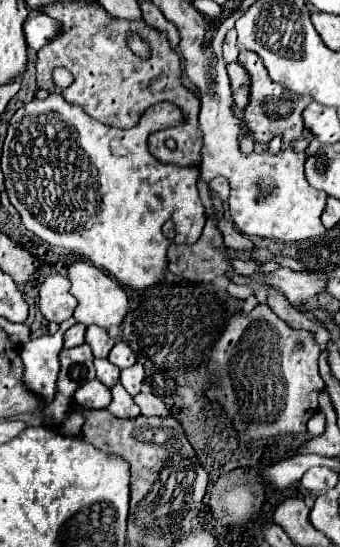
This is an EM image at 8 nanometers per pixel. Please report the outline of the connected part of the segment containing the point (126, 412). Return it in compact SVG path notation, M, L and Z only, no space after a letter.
M120 382L116 386L112 386L112 402L106 410L110 414L114 414L116 418L136 418L136 416L140 416L140 408L134 404L132 396L124 390L124 386Z

